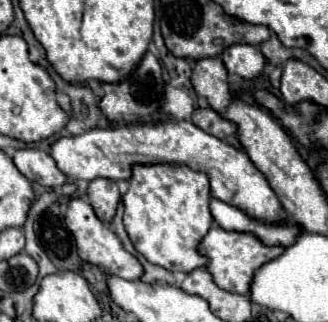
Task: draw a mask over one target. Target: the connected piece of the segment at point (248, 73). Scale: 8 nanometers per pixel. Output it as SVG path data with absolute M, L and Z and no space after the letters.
M231 44L229 48L223 50L221 60L227 72L239 74L247 80L253 80L255 76L259 76L265 66L265 56L261 54L259 48L251 44Z

